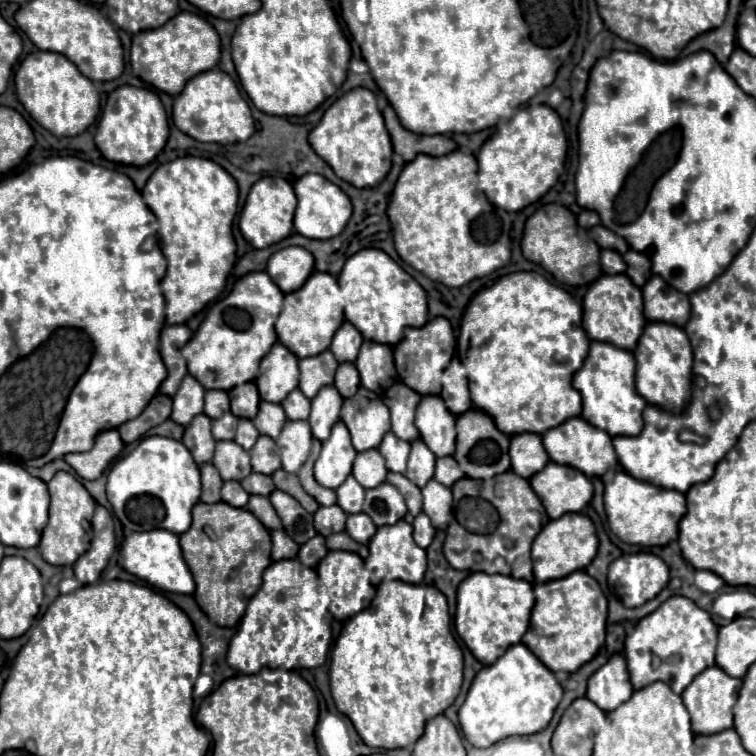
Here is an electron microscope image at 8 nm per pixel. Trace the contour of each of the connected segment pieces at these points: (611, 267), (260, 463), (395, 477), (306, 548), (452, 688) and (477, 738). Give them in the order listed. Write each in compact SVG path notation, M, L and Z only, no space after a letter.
M601 250L601 268L605 274L623 274L625 272L625 262L619 252L615 250Z
M259 436L255 446L249 450L253 472L261 474L273 474L277 468L281 468L281 458L277 452L275 442L269 436Z
M389 472L387 474L387 480L389 480L389 484L393 484L405 496L405 502L407 502L409 512L413 516L417 516L417 512L421 512L421 490L405 474Z
M317 534L313 540L305 542L299 550L299 560L309 566L309 568L315 568L319 564L319 560L327 554L327 546L325 546L325 538L321 534Z
M381 582L369 608L351 616L331 652L329 684L335 706L345 714L361 740L371 748L405 748L421 738L425 722L445 712L457 698L463 682L463 652L451 632L447 598L435 586Z
M515 644L497 662L477 672L459 710L459 724L475 748L489 748L507 736L529 736L543 730L561 698L563 688L555 674L525 644Z

